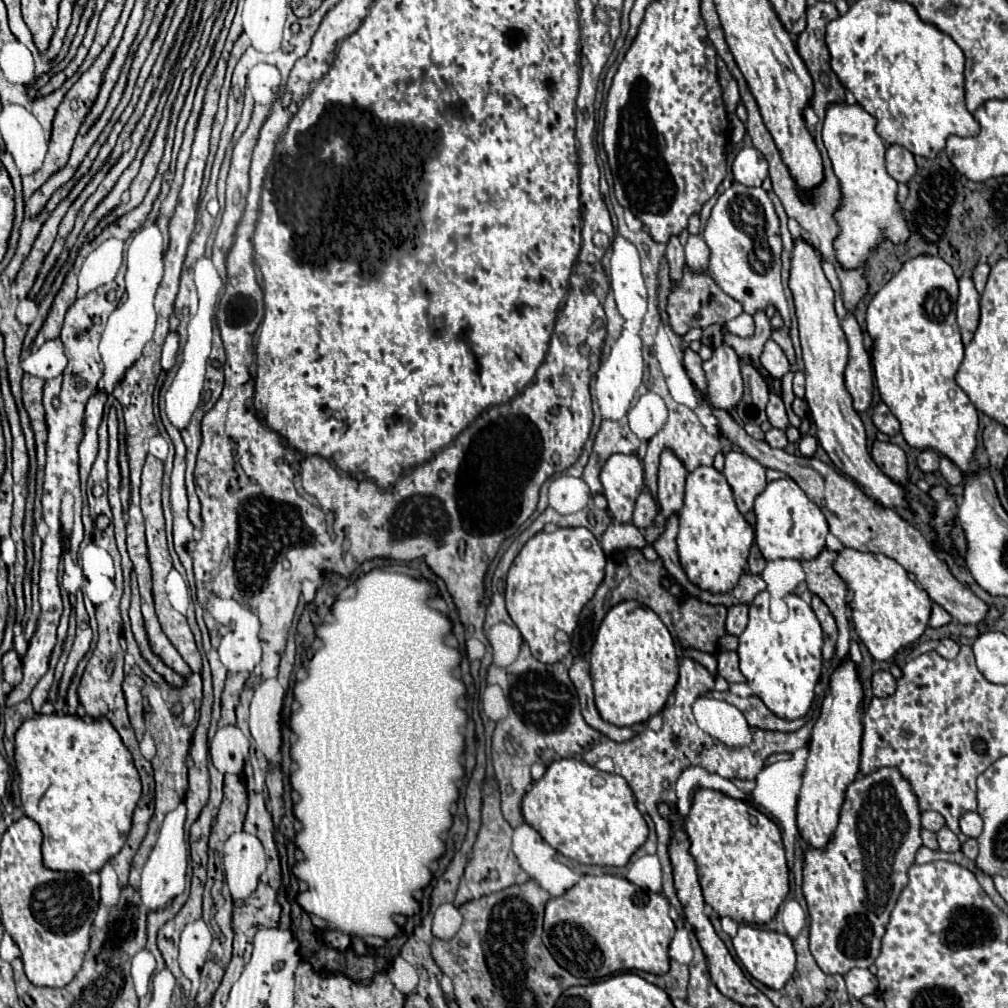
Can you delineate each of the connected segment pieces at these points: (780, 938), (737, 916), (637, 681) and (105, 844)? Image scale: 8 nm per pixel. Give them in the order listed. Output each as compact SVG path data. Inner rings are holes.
M740 925L738 933L732 941L734 941L736 955L740 957L746 971L754 979L764 983L766 987L782 989L786 985L786 981L792 977L794 967L796 967L796 953L794 953L794 943L786 933L758 929L758 927L752 927L752 925Z
M698 789L694 793L692 809L688 813L686 821L686 833L690 837L690 853L696 861L698 867L698 879L702 885L704 901L720 915L728 915L730 919L738 923L768 923L780 903L786 899L790 885L788 885L788 865L786 865L786 855L784 855L784 845L782 845L782 835L778 825L768 819L764 813L758 813L754 809L748 809L746 801L732 799L720 791L710 791L710 789Z
M638 601L614 605L596 635L590 653L596 707L604 721L616 727L634 727L660 713L678 681L678 655L674 639L660 617Z
M36 715L28 721L24 721L20 725L20 729L16 731L16 769L18 769L18 775L20 775L20 793L22 793L22 809L24 813L34 819L40 829L42 829L42 835L44 835L44 841L42 841L42 863L52 869L52 871L74 871L74 873L94 873L94 871L100 871L102 865L114 857L126 837L128 837L128 831L130 831L130 825L132 825L132 811L140 799L140 793L142 793L142 787L140 787L140 777L138 777L138 771L132 763L132 755L130 751L124 747L120 735L116 733L116 729L110 725L110 721L106 721L104 717L102 719L80 719L78 715Z

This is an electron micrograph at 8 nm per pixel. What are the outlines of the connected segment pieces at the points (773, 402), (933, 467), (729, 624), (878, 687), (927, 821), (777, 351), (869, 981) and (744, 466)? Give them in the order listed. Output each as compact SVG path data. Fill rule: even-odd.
M770 395L770 401L768 401L768 407L766 407L766 413L768 413L768 421L772 423L772 427L776 429L788 429L788 415L786 415L786 407L782 403L782 399L778 395Z
M926 449L926 451L922 451L922 453L918 455L916 461L918 461L920 471L924 471L924 473L934 473L934 471L938 471L940 455L938 455L936 451L932 451L932 449Z
M734 605L728 609L726 617L726 633L730 635L740 635L748 623L748 607L746 605Z
M878 671L872 677L872 691L876 697L888 697L896 691L896 679L888 671Z
M924 811L922 813L922 827L924 829L928 829L932 833L938 833L944 825L946 825L946 821L940 813L936 813L936 811Z
M772 339L764 345L764 350L761 354L761 364L773 379L780 379L780 377L784 377L790 371L788 357L784 355L784 351Z
M850 969L844 981L848 995L854 999L862 999L864 995L874 995L878 991L878 979L868 969Z
M744 451L726 453L724 477L728 479L738 509L746 515L754 507L754 499L766 489L766 469Z

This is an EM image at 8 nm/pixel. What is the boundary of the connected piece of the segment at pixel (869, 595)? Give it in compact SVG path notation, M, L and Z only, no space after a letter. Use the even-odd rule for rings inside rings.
M842 549L834 563L836 573L854 591L852 599L852 623L856 635L868 647L870 655L878 661L890 659L900 647L914 643L928 627L932 601L922 587L918 587L902 565L884 555L862 553L856 549Z

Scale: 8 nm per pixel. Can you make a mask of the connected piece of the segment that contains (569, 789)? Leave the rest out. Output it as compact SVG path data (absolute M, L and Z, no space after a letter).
M572 757L548 765L544 777L524 795L522 817L548 845L580 865L622 867L648 837L648 825L636 809L628 783L616 773L602 773Z

